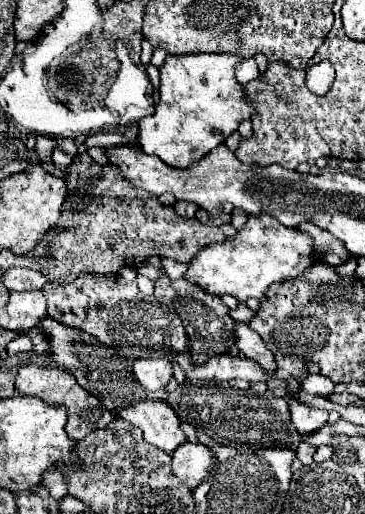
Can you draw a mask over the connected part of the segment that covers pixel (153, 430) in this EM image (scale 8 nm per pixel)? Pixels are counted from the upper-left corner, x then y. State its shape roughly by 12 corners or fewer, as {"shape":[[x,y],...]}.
{"shape":[[141,399],[117,415],[169,455],[185,441],[173,407]]}

